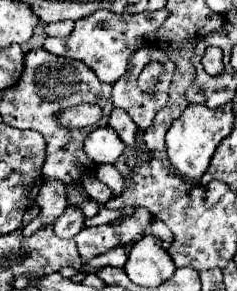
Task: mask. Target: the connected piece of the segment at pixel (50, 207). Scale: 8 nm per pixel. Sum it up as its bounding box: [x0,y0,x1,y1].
[23,181,67,235]

